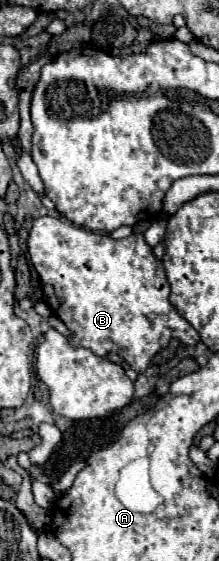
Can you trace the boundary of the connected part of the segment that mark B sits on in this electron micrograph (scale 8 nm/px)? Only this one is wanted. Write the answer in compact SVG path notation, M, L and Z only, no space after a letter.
M46 215L34 219L28 237L28 253L42 279L44 301L70 329L68 341L74 347L90 349L102 359L106 359L108 353L116 353L126 363L130 363L136 373L144 373L152 357L166 349L172 337L178 337L184 343L198 341L196 329L184 317L180 317L180 313L168 301L170 283L166 279L164 265L152 255L152 249L140 233L132 233L126 239L110 239L102 233L88 231L84 227L76 227Z

